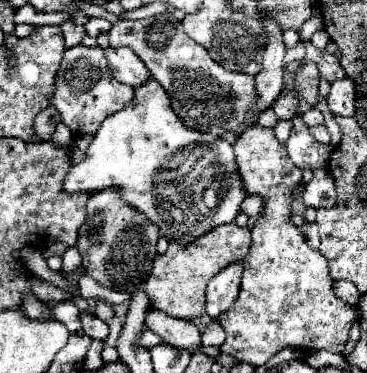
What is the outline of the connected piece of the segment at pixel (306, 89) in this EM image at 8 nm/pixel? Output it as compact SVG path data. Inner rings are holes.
M303 63L299 73L297 73L297 79L295 79L295 91L311 105L311 107L317 107L317 85L319 85L319 73L317 73L317 67L315 63Z

